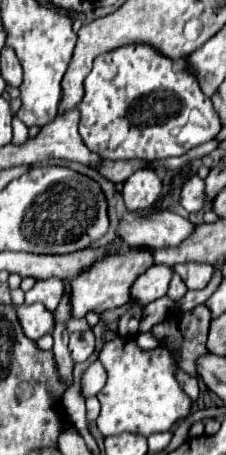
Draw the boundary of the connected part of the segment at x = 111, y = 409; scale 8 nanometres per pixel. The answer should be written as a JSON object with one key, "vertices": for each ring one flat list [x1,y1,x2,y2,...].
{"vertices":[[115,337,99,351,99,361,107,371,107,383,97,393,101,403,101,415,97,429,103,437,119,433,135,433,149,437,151,433,169,431,179,419,191,413,191,399,177,387,173,375,173,359,165,347,141,351,135,339]]}

